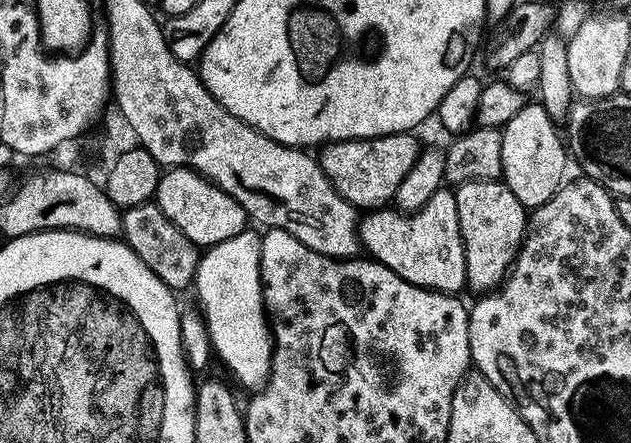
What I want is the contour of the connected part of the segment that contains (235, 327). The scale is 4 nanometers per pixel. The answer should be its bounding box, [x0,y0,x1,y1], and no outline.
[193,229,273,389]

